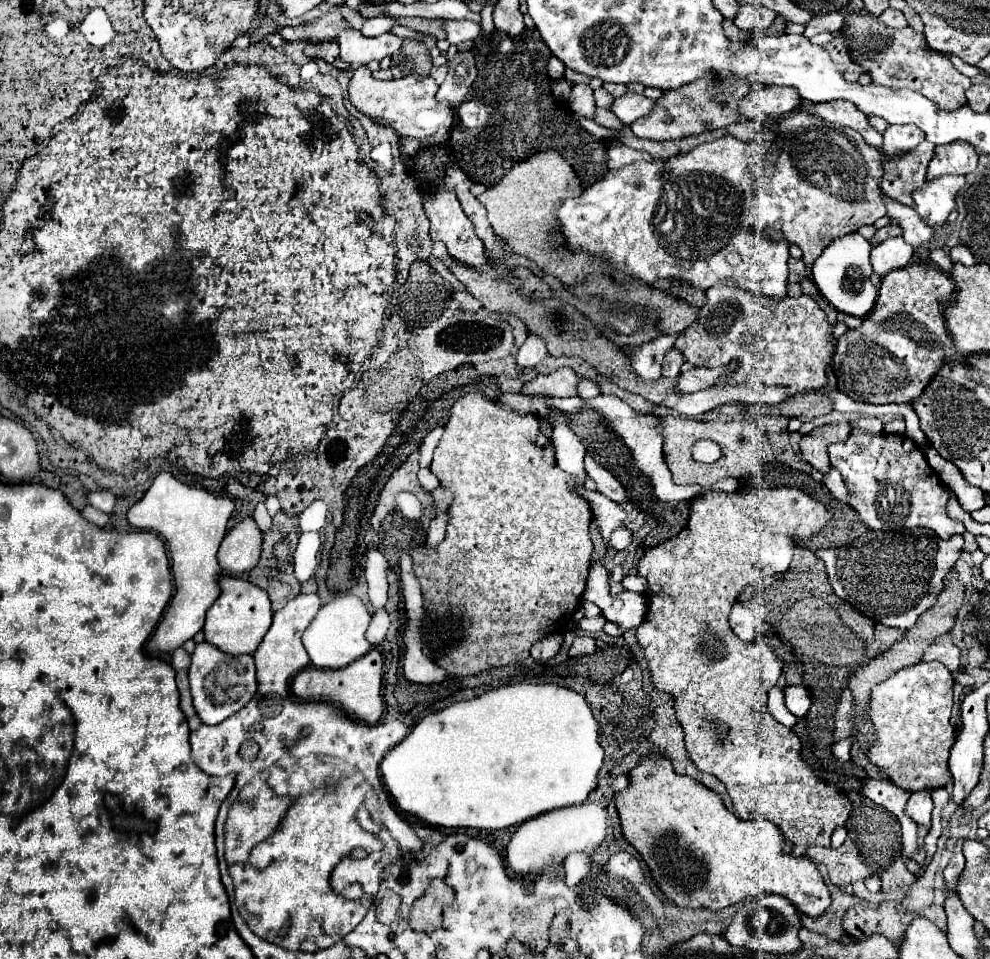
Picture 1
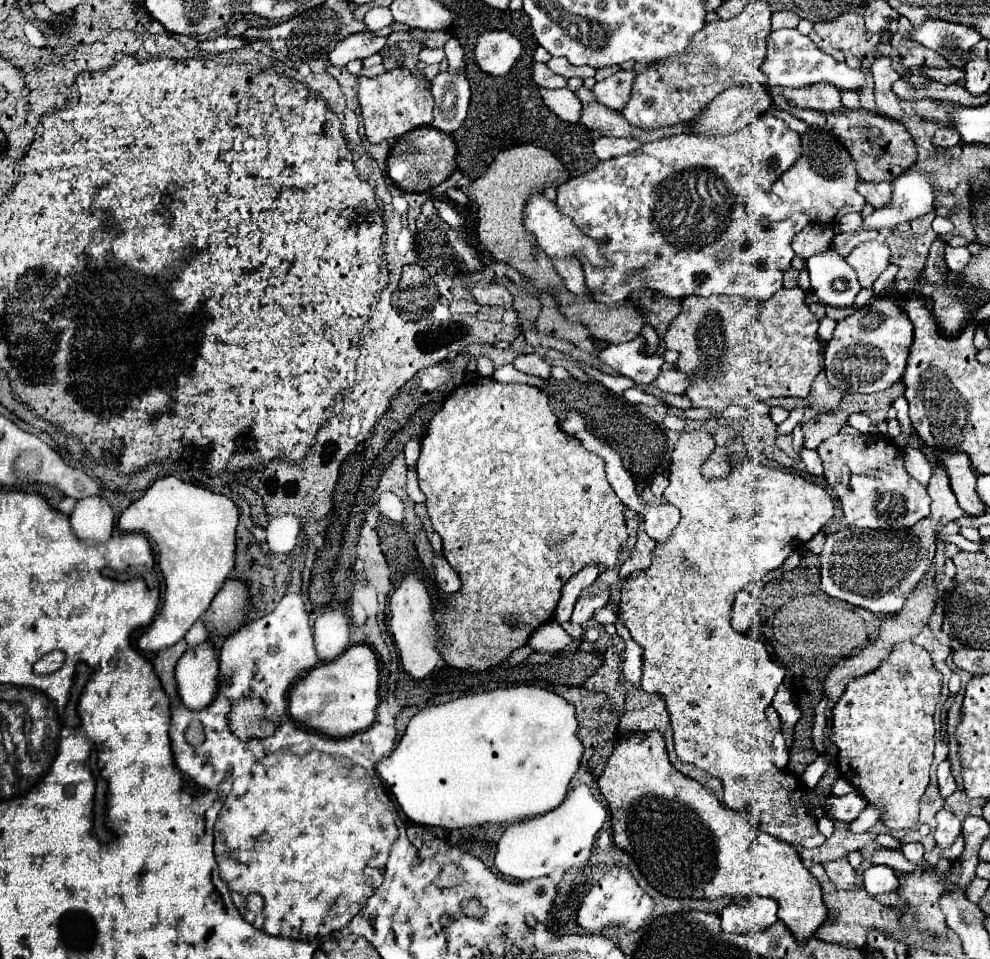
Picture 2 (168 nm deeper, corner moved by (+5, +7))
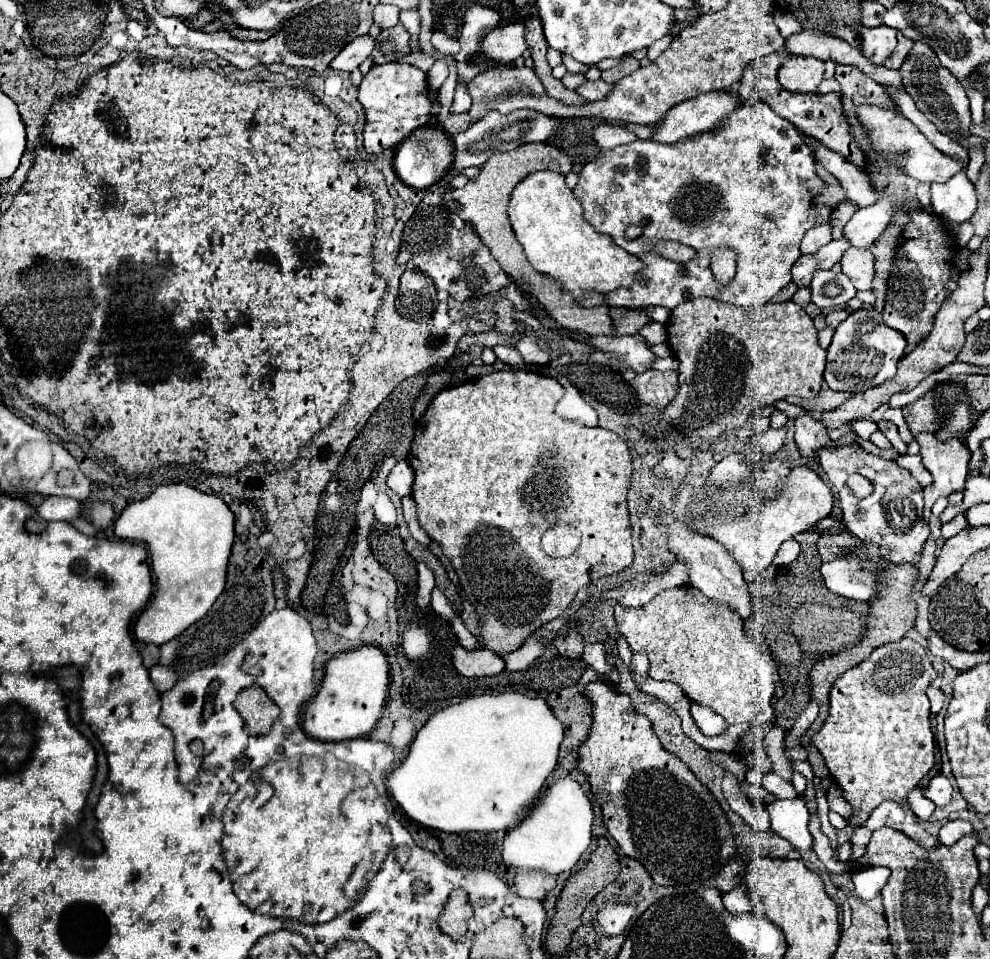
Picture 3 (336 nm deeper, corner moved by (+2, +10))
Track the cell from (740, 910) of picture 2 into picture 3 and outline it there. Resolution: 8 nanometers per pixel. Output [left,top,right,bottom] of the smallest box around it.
[722,883,754,915]

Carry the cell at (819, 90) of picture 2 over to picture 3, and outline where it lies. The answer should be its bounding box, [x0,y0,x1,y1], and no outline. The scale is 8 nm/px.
[778,57,824,93]

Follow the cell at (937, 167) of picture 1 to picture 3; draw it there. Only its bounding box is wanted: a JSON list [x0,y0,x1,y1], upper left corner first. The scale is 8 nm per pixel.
[898,41,970,139]

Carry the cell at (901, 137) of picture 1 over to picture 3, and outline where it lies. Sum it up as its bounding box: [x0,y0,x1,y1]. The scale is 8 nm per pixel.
[860,25,898,65]

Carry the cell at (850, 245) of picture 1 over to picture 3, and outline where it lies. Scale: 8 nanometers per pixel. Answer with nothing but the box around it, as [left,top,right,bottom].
[810,269,856,311]

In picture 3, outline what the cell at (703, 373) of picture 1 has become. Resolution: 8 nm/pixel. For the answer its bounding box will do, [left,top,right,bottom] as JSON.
[632,371,678,409]

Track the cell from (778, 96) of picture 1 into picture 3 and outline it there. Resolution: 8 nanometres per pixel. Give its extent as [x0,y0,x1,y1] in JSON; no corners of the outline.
[652,91,738,143]

